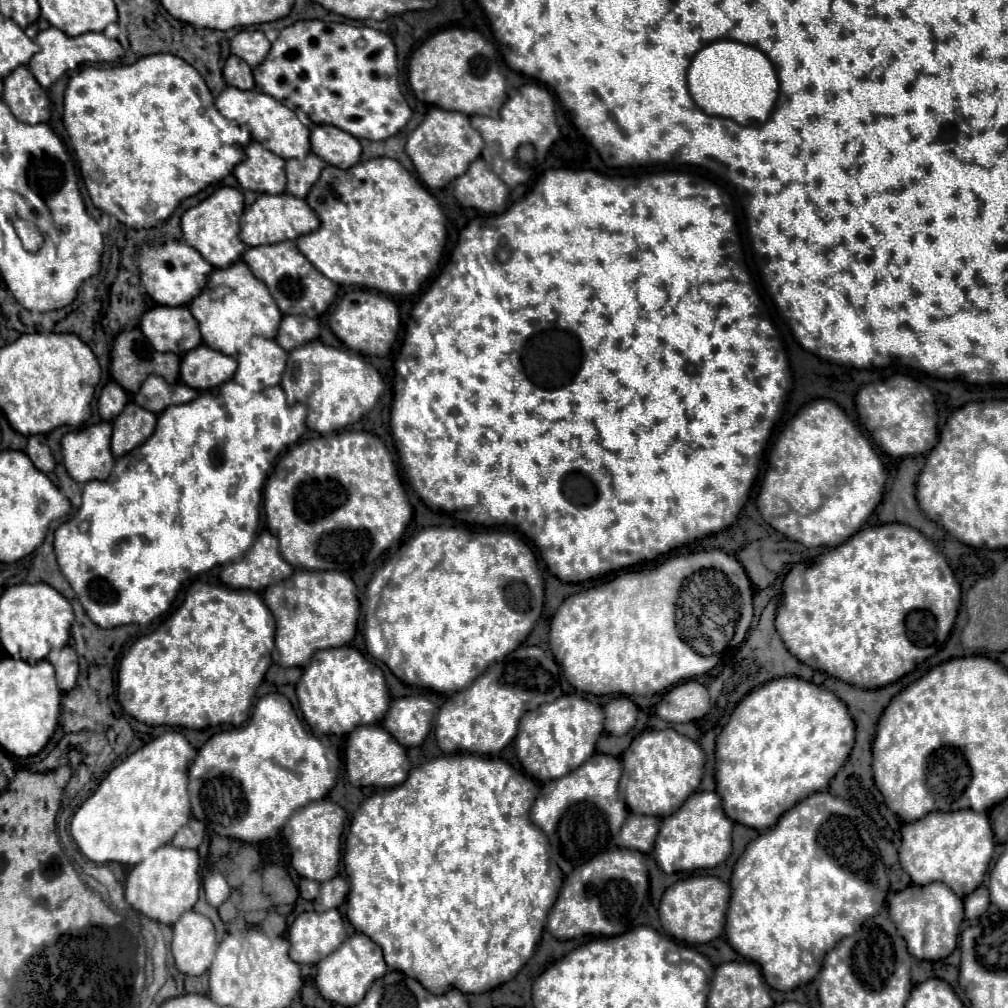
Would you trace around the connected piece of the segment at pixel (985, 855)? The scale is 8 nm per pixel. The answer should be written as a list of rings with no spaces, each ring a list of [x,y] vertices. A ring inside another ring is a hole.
[[[972,809],[962,811],[932,811],[924,819],[904,823],[902,843],[898,849],[900,867],[910,875],[914,885],[928,885],[932,881],[946,883],[958,897],[966,897],[976,889],[992,861],[994,841],[990,819],[986,813]]]

